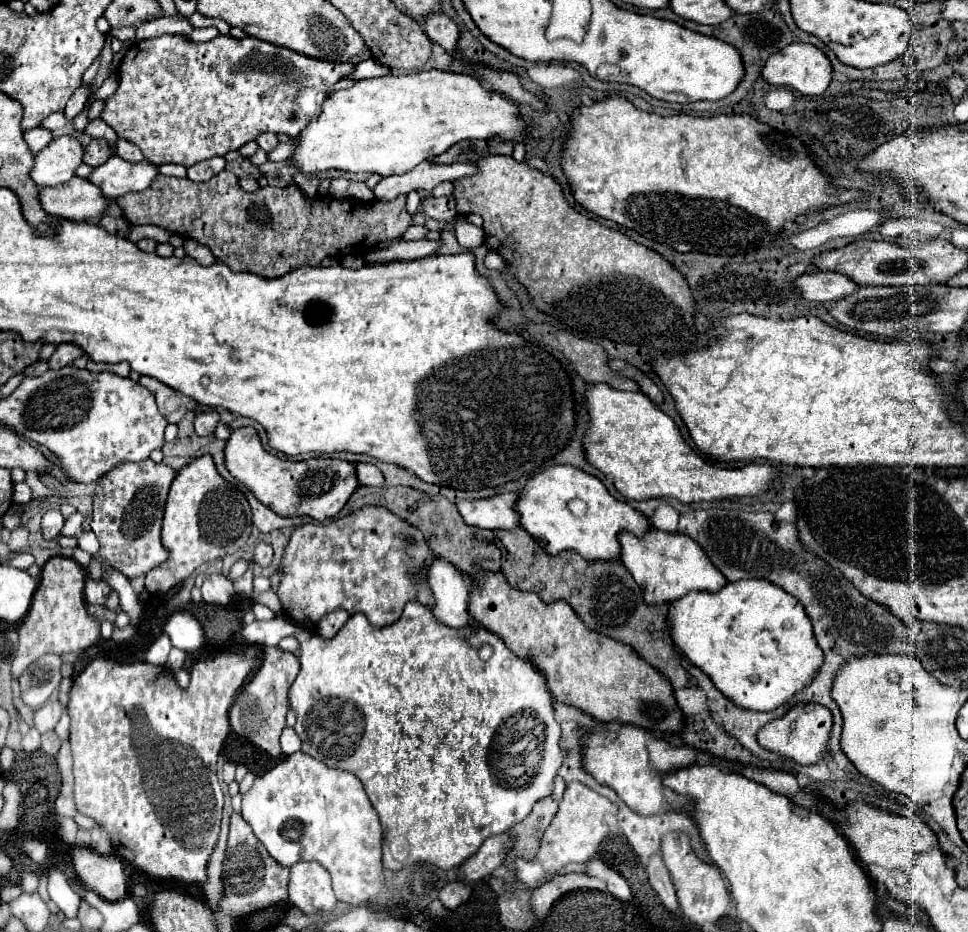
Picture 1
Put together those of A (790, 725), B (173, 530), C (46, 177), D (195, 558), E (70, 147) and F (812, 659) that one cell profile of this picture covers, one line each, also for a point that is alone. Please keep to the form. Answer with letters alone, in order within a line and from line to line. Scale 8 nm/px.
A
B D
C E
F

